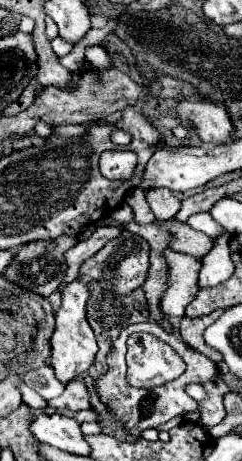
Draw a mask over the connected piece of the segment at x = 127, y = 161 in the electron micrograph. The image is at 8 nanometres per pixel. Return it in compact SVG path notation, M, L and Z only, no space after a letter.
M109 150L101 154L99 170L107 180L131 180L137 168L137 154L129 150Z

